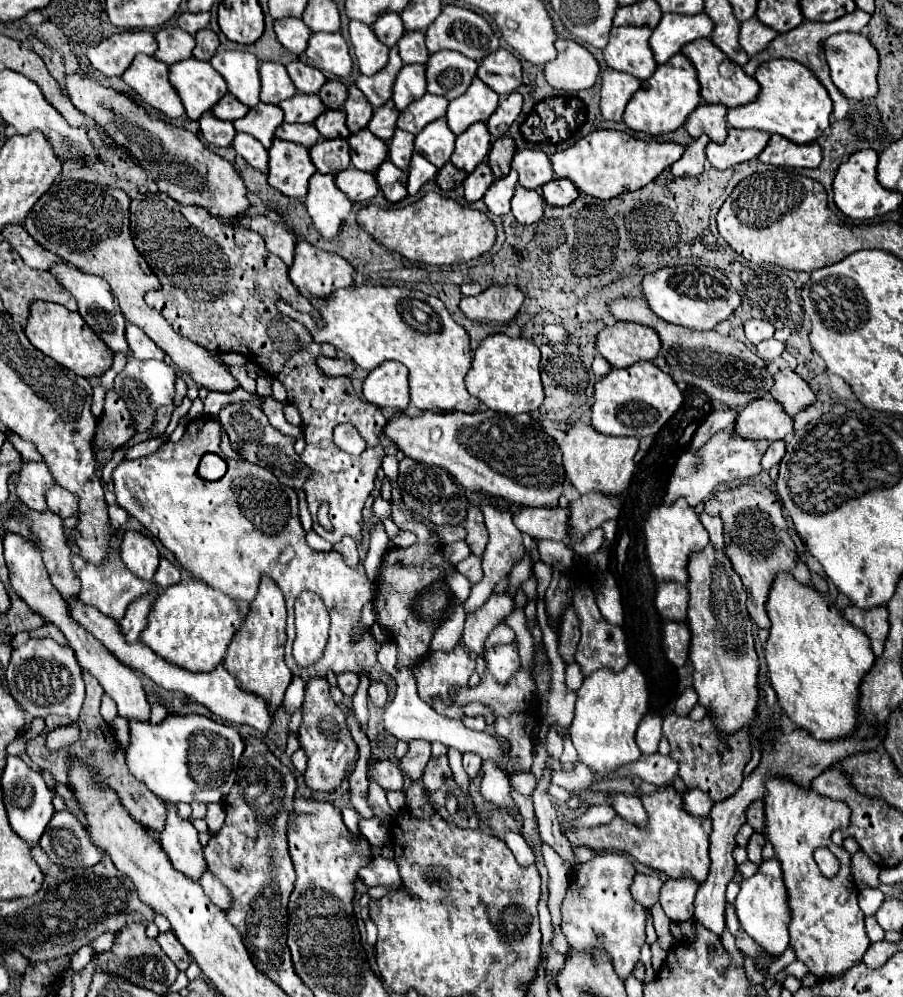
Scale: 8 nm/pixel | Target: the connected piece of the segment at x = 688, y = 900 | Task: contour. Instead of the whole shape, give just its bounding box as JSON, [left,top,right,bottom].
[660,878,698,922]

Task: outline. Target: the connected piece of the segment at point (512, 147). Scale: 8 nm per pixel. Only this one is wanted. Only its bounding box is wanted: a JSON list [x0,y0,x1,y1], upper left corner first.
[488,136,516,178]

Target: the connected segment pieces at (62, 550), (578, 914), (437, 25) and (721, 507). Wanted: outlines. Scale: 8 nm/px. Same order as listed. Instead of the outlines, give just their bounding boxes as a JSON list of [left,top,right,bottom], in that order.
[[8,502,80,598],[562,852,646,980],[426,6,500,62],[704,480,798,628]]

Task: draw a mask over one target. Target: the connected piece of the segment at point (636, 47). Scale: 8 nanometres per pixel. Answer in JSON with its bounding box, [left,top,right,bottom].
[604,26,656,80]

